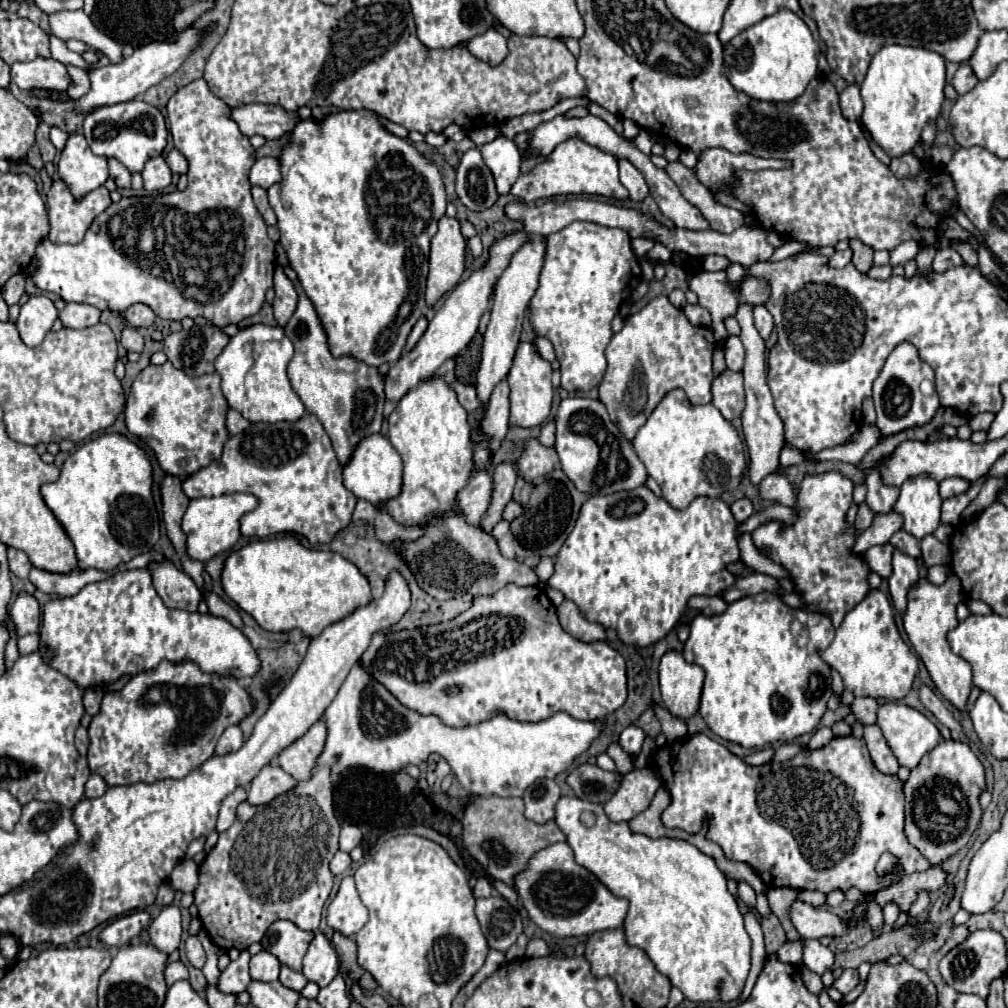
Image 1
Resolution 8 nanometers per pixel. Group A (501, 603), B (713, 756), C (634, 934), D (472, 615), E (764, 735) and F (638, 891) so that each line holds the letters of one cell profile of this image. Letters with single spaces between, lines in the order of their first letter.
A D
B
C F
E

